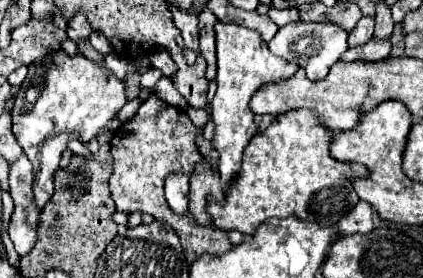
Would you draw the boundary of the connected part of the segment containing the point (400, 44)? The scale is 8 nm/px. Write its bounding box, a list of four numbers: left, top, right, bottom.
[390,25,404,57]

